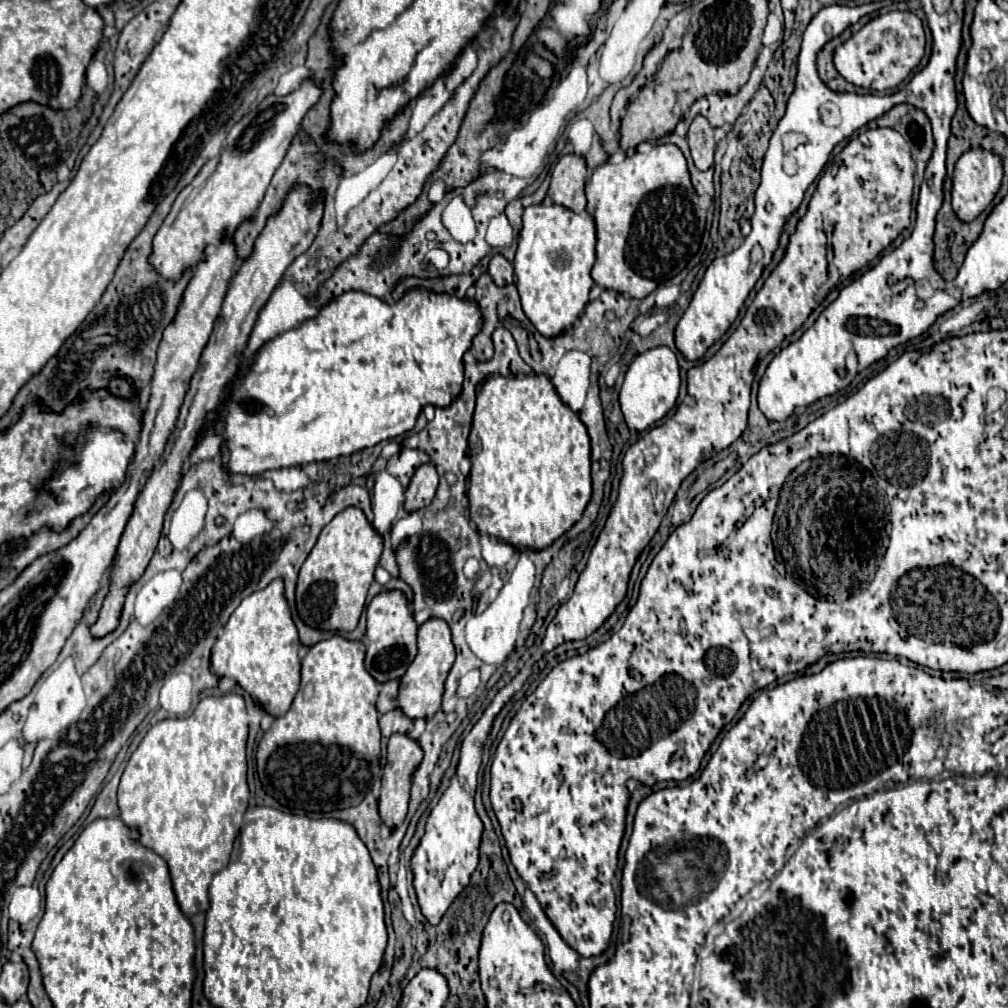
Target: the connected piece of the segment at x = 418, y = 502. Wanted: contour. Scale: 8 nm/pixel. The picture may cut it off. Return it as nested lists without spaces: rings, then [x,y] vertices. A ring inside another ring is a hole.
[[[434,463],[420,465],[406,489],[404,509],[412,513],[412,511],[418,511],[418,509],[430,505],[436,495],[436,489],[438,489],[438,479],[440,477],[438,477]]]

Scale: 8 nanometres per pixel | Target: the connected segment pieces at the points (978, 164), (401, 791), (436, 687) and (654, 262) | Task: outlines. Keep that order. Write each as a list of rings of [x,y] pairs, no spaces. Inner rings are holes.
[[[982,148],[969,150],[956,163],[954,167],[954,187],[952,187],[952,207],[956,215],[962,221],[974,221],[994,199],[1002,185],[1004,169],[1002,169],[1004,159],[996,155],[994,151],[987,151]],[[972,153],[972,155],[970,155]]]
[[[394,733],[388,741],[388,755],[386,755],[386,765],[384,765],[384,777],[382,777],[382,793],[378,799],[378,809],[382,815],[384,825],[388,827],[398,827],[404,823],[408,815],[408,801],[410,801],[410,787],[412,787],[412,775],[418,769],[418,765],[424,759],[424,751],[418,745],[418,741],[410,739],[404,733]]]
[[[432,617],[418,629],[418,655],[414,663],[408,667],[406,675],[400,679],[400,695],[398,705],[410,719],[418,717],[432,717],[442,707],[442,695],[444,695],[444,683],[448,679],[448,673],[454,665],[456,649],[452,643],[452,631],[444,619]]]
[[[672,143],[656,145],[648,155],[634,153],[618,165],[602,163],[586,181],[586,197],[598,237],[592,279],[600,287],[642,299],[678,275],[700,249],[706,211],[698,205],[686,157]]]

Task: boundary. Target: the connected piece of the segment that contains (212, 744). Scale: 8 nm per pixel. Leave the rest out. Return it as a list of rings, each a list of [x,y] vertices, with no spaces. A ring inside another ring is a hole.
[[[234,691],[220,697],[206,697],[198,703],[190,717],[164,719],[150,727],[138,749],[132,753],[118,787],[122,821],[130,827],[138,827],[142,845],[158,853],[168,863],[178,905],[188,917],[208,911],[210,883],[214,875],[230,861],[234,839],[240,833],[242,817],[250,803],[246,779],[246,739],[248,713],[244,697]]]

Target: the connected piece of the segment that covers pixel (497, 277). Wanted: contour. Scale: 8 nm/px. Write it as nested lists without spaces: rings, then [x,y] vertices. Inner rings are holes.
[[[496,253],[496,255],[490,259],[488,273],[492,275],[494,283],[498,283],[500,287],[506,285],[506,283],[514,283],[514,267],[512,267],[512,263],[510,263],[504,255],[500,255],[500,253]]]

